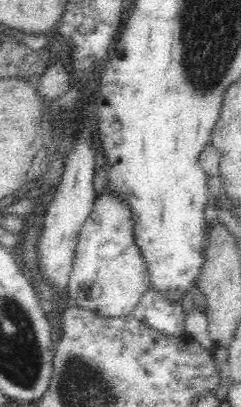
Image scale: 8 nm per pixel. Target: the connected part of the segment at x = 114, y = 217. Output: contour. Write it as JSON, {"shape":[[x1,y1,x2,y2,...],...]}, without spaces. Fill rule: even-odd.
{"shape":[[105,188,98,197,95,196,91,212,81,228,65,290,73,304,95,311,99,316,119,318,132,314,143,293,149,288,150,278,147,276,141,251,135,242,135,224,128,204,118,194]]}

